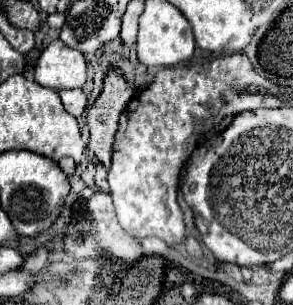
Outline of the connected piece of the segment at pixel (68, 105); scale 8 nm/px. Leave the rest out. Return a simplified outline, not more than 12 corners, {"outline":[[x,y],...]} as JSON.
{"outline":[[83,89],[61,91],[61,101],[73,117],[87,107]]}

